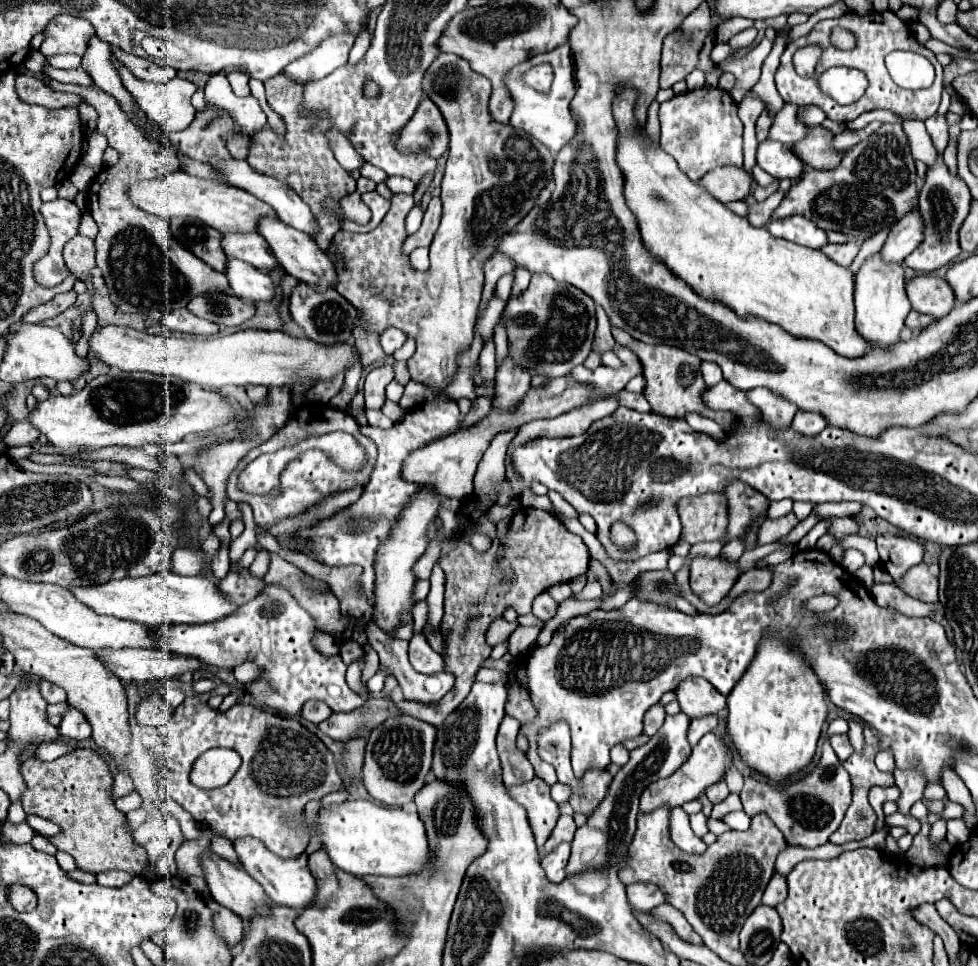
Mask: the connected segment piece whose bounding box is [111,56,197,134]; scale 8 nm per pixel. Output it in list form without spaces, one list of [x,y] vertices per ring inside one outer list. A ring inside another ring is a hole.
[[[111,56],[111,64],[115,64],[113,68],[117,70],[123,86],[127,88],[127,92],[131,92],[131,96],[135,98],[137,106],[147,114],[149,120],[153,120],[163,132],[167,134],[175,134],[179,130],[185,130],[193,118],[195,118],[195,110],[191,106],[191,96],[195,94],[197,86],[189,80],[183,80],[183,78],[173,78],[171,82],[167,84],[155,84],[155,82],[145,82],[145,80],[139,80],[135,76],[131,76],[131,72],[127,72],[127,68],[115,58]]]

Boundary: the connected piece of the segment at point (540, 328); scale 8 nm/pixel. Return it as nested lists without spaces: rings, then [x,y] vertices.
[[[533,274],[529,288],[519,296],[511,296],[507,300],[507,306],[503,310],[503,326],[507,328],[509,336],[511,358],[515,364],[519,364],[519,368],[533,370],[537,376],[545,378],[567,376],[569,370],[583,364],[591,352],[595,332],[595,304],[585,292],[571,284],[557,282],[549,274]]]

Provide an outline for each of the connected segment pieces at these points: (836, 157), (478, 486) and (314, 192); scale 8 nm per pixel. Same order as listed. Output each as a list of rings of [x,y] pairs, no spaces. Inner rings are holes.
[[[805,124],[805,128],[807,128],[807,136],[803,140],[795,142],[791,146],[791,150],[801,160],[805,160],[805,164],[809,164],[811,168],[817,168],[817,170],[839,166],[843,152],[839,152],[831,146],[835,134],[827,128],[823,128],[821,124],[815,124],[815,126]]]
[[[507,430],[495,436],[483,460],[479,462],[479,468],[475,474],[475,492],[479,496],[487,496],[489,504],[495,504],[495,486],[499,480],[505,478],[505,452],[515,434],[517,430]]]
[[[283,74],[265,82],[267,102],[273,110],[277,110],[277,114],[283,116],[283,120],[287,124],[287,134],[277,136],[277,134],[273,134],[273,130],[269,126],[263,128],[263,132],[255,132],[247,162],[255,172],[277,178],[277,180],[285,182],[291,190],[297,192],[297,196],[311,208],[313,216],[319,220],[321,232],[319,232],[319,236],[315,236],[317,244],[321,248],[329,248],[333,236],[339,232],[339,220],[335,218],[335,214],[329,214],[329,210],[323,206],[323,200],[327,196],[331,196],[333,200],[341,200],[343,196],[353,194],[355,180],[339,166],[339,162],[335,160],[335,156],[327,144],[325,132],[327,132],[327,128],[331,128],[331,124],[327,124],[327,120],[323,120],[323,124],[315,124],[315,120],[307,120],[305,116],[299,116],[297,106],[301,100],[301,92],[303,92],[303,88],[299,84],[291,84],[291,80],[287,80]]]

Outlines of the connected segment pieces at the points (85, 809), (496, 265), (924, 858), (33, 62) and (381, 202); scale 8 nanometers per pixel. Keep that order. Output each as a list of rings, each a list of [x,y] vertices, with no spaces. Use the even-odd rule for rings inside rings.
[[[77,748],[53,762],[27,758],[21,764],[21,774],[27,786],[23,792],[25,812],[43,816],[61,828],[49,842],[53,842],[57,850],[71,854],[79,870],[91,874],[105,870],[123,870],[131,876],[143,874],[147,852],[133,840],[133,834],[127,828],[127,816],[115,808],[111,770],[95,750]]]
[[[497,252],[491,260],[487,260],[487,264],[485,264],[485,290],[483,290],[483,300],[481,300],[479,312],[485,308],[489,296],[493,294],[493,288],[495,288],[497,280],[503,274],[509,274],[513,270],[515,270],[515,262],[507,254],[503,254],[503,252]]]
[[[921,820],[921,830],[915,834],[913,844],[907,850],[907,860],[913,862],[913,864],[919,864],[919,866],[925,866],[925,868],[945,864],[947,854],[951,852],[951,846],[947,842],[941,842],[941,846],[939,846],[941,852],[931,848],[931,844],[929,844],[929,828],[931,826],[927,824],[927,820]]]
[[[31,50],[31,56],[25,60],[25,66],[31,72],[41,72],[45,64],[47,64],[47,60],[43,58],[43,54],[39,54],[39,50]]]
[[[365,192],[365,194],[361,194],[361,200],[371,208],[371,222],[367,224],[367,226],[357,226],[357,224],[353,224],[353,222],[343,222],[341,224],[341,228],[345,228],[345,230],[349,230],[349,232],[371,232],[373,228],[377,228],[379,226],[379,222],[383,220],[383,216],[387,214],[387,208],[389,208],[389,200],[385,200],[383,196],[379,196],[377,192]]]

